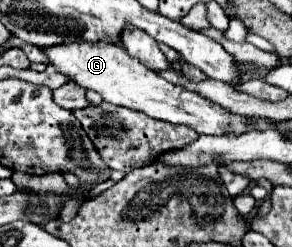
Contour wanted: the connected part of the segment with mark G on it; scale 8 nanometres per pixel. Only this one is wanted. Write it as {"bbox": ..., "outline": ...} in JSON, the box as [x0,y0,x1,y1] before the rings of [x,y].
{"bbox":[45,42,251,136],"outline":[[[71,42],[65,46],[51,46],[45,48],[45,54],[49,56],[49,62],[65,76],[69,76],[79,86],[93,90],[101,94],[101,98],[109,104],[123,106],[135,112],[143,112],[153,120],[163,120],[169,124],[189,126],[197,134],[211,134],[211,136],[223,136],[223,134],[243,134],[251,130],[251,122],[243,116],[237,116],[229,112],[227,108],[221,108],[219,104],[211,102],[209,98],[203,98],[197,92],[191,92],[179,84],[173,84],[159,76],[157,72],[151,72],[149,68],[143,68],[137,60],[131,60],[127,52],[121,46],[111,44],[83,44],[83,42]]]}

